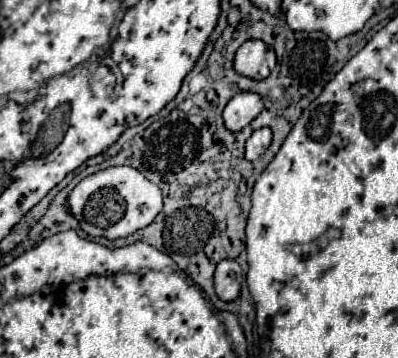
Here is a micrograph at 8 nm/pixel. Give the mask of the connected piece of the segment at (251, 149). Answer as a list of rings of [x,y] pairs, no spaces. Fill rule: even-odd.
[[[261,127],[261,129],[253,131],[253,135],[245,143],[245,159],[257,161],[267,151],[269,145],[271,145],[271,129],[269,127]]]

